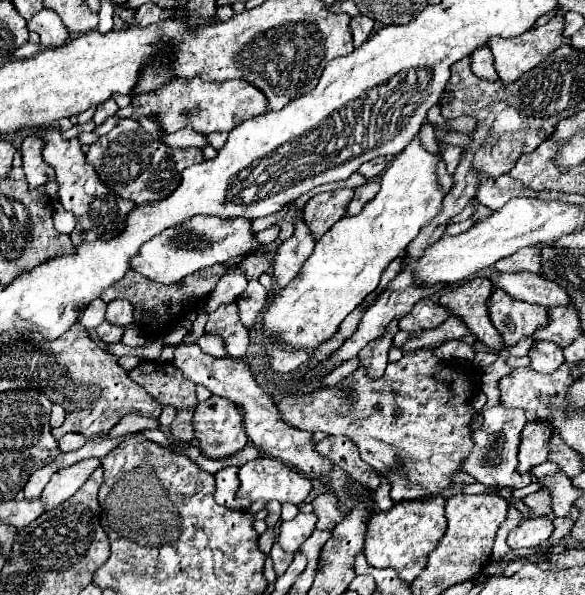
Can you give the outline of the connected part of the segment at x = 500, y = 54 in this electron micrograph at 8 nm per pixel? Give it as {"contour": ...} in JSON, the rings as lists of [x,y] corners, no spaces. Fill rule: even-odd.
{"contour":[[[556,16],[550,22],[546,22],[544,26],[538,26],[538,28],[524,32],[520,38],[492,38],[488,48],[494,54],[494,66],[496,66],[496,72],[502,80],[502,84],[508,86],[508,84],[516,82],[522,74],[526,74],[530,68],[536,68],[542,60],[546,60],[546,56],[550,56],[550,52],[554,52],[562,44],[564,44],[562,18]]]}

